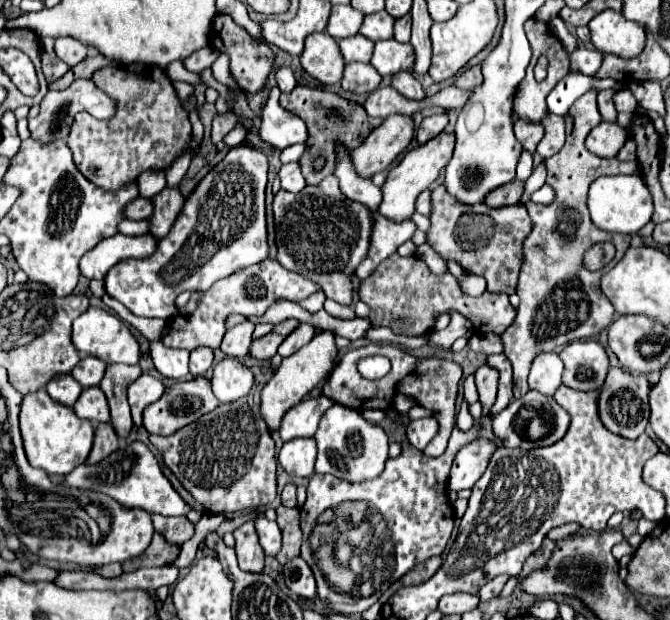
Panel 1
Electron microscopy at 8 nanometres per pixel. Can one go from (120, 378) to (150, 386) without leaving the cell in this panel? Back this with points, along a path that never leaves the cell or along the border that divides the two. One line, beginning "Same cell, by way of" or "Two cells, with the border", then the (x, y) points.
Two cells, with the border (134, 426), (131, 407), (127, 398), (127, 390), (143, 374)

